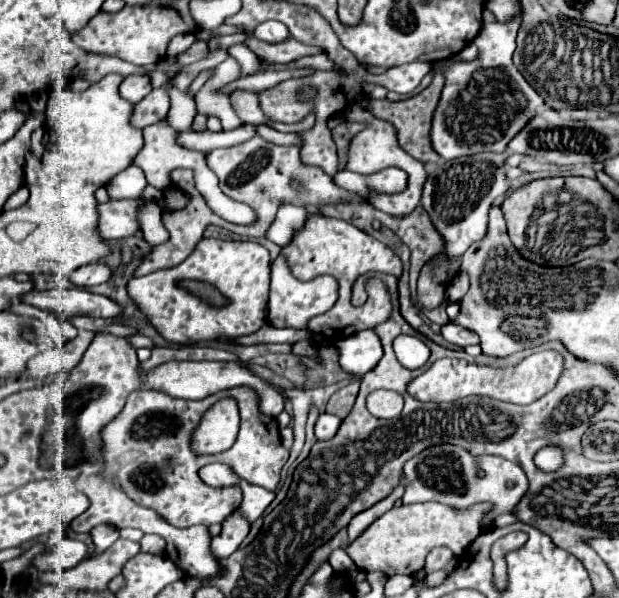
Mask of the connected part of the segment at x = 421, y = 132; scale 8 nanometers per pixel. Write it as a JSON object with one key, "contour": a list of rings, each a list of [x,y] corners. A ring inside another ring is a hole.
{"contour":[[[435,70],[435,78],[433,82],[423,90],[419,92],[417,96],[413,98],[407,98],[407,100],[399,100],[399,102],[389,102],[389,100],[371,100],[369,102],[369,112],[375,116],[375,118],[381,118],[381,120],[389,120],[397,132],[399,132],[399,142],[401,142],[401,148],[413,156],[415,160],[421,160],[423,164],[437,164],[439,162],[439,156],[433,154],[431,150],[431,144],[429,144],[429,118],[433,116],[433,108],[439,100],[439,94],[441,94],[441,88],[443,88],[443,76],[439,70]]]}

